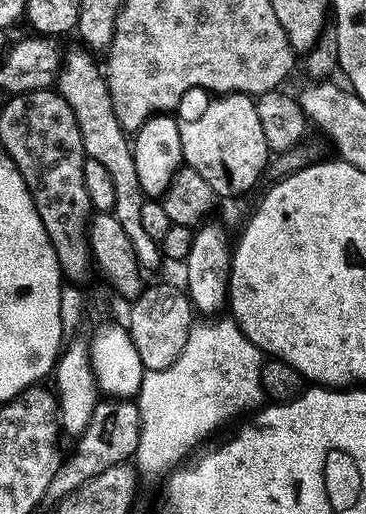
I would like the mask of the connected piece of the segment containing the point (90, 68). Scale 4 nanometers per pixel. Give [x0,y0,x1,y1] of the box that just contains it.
[55,46,163,269]

